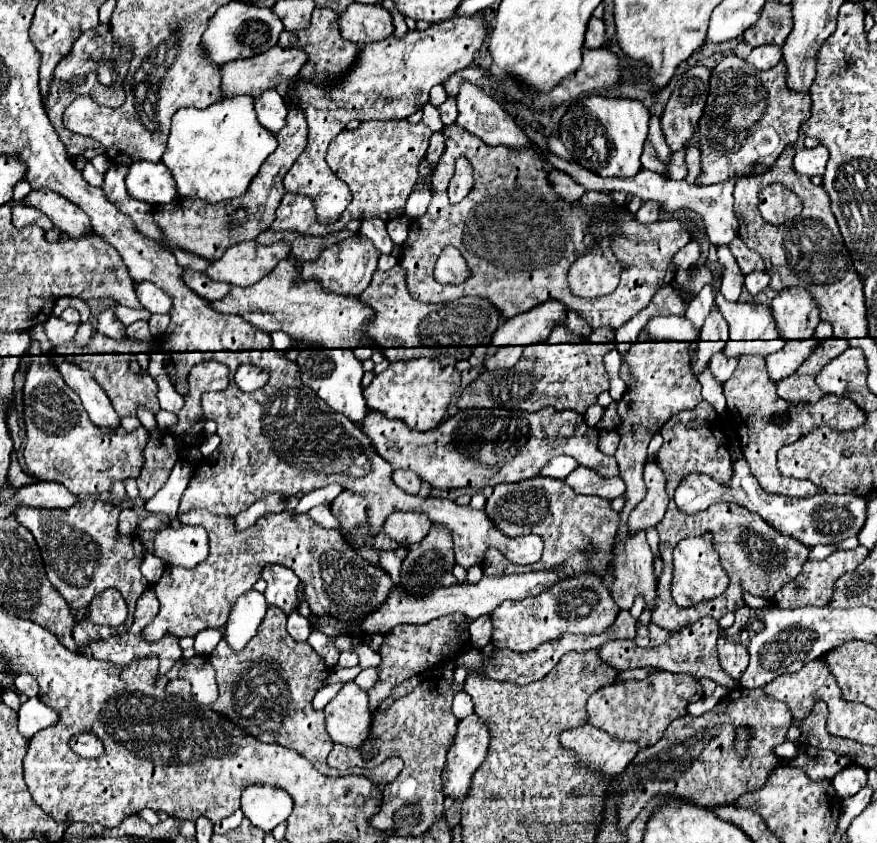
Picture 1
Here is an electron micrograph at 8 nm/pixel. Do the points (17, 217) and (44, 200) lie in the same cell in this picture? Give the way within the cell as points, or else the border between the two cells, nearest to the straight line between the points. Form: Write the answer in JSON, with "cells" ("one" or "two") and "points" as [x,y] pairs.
{"cells":"two","points":[[22,202],[48,215],[55,226]]}

